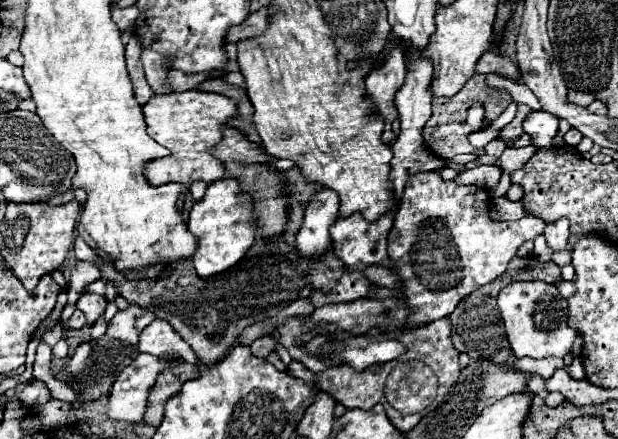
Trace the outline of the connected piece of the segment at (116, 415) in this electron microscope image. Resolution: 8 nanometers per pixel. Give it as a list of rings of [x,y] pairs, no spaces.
[[[140,353],[130,365],[118,375],[108,401],[108,417],[112,421],[128,421],[140,423],[146,411],[148,389],[152,389],[152,381],[156,381],[156,373],[168,365],[168,361],[178,361],[178,357],[154,357],[148,353]]]

